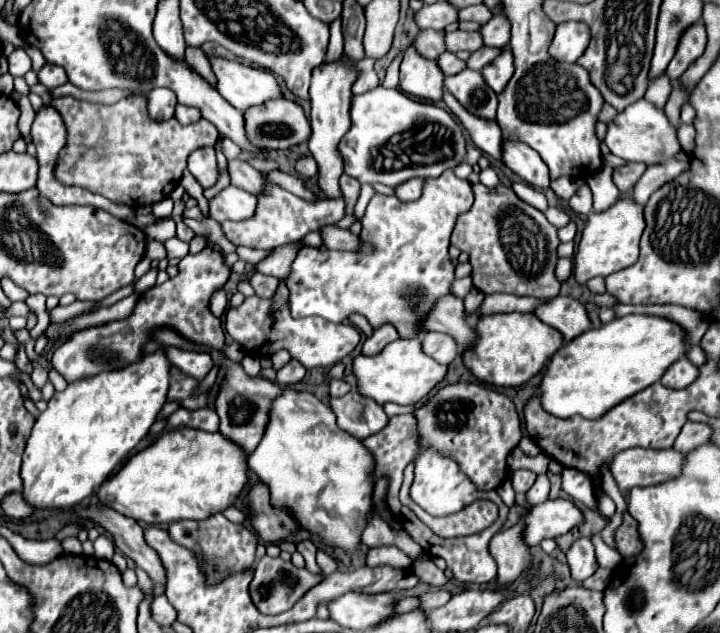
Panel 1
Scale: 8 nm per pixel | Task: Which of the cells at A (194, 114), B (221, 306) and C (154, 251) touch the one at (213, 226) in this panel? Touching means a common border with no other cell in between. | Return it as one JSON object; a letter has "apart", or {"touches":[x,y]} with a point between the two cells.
{"A":"apart","B":"apart","C":"apart"}

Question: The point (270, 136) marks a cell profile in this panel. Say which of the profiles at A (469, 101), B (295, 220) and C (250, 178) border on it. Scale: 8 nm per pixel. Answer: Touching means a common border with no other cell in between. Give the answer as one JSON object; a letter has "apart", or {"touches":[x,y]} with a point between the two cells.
{"A":"apart","B":"apart","C":"apart"}

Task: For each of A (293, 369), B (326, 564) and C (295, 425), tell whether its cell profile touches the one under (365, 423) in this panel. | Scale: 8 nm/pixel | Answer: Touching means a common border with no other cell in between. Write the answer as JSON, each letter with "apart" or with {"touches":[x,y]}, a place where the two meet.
{"A":"apart","B":"apart","C":{"touches":[343,428]}}

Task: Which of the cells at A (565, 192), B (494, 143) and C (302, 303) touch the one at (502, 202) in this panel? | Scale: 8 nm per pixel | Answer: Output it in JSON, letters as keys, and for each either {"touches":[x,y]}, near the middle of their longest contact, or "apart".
{"A":"apart","B":"apart","C":{"touches":[462,213]}}

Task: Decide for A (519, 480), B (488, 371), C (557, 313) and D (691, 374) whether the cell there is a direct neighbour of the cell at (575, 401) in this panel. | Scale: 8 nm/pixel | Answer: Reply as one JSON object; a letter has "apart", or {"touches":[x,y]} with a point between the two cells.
{"A":"apart","B":{"touches":[553,356]},"C":{"touches":[578,336]},"D":{"touches":[670,367]}}

